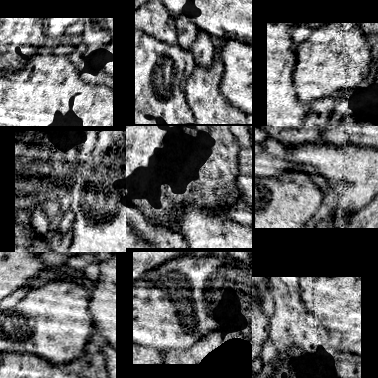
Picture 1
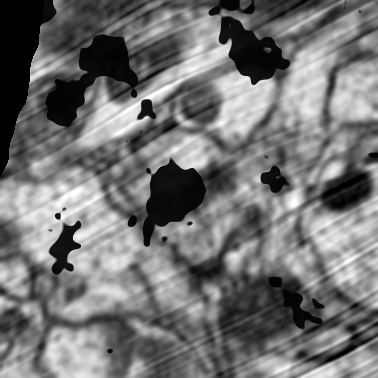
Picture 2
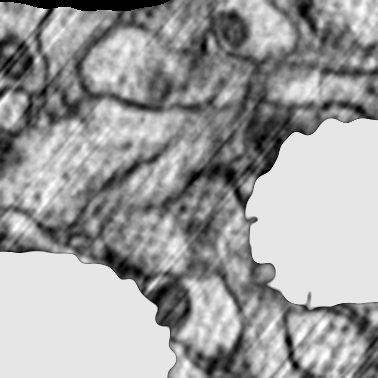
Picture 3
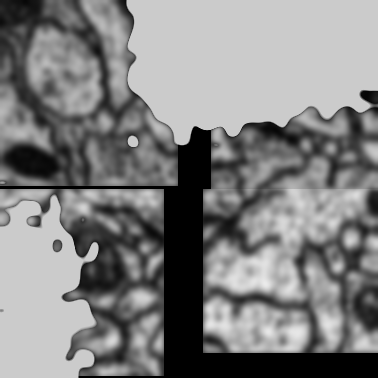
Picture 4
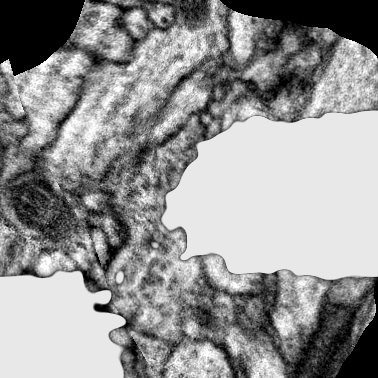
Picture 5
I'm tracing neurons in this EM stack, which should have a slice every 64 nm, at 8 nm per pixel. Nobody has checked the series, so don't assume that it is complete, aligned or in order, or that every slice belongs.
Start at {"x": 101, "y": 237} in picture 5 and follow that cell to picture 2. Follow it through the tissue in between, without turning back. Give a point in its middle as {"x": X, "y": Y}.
{"x": 254, "y": 267}

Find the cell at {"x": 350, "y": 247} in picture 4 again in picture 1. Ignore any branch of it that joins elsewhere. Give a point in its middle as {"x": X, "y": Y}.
{"x": 186, "y": 31}

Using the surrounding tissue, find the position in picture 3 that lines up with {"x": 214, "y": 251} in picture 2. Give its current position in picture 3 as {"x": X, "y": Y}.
{"x": 229, "y": 189}

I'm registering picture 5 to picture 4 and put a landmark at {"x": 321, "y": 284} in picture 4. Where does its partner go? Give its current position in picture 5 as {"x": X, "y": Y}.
{"x": 100, "y": 27}

